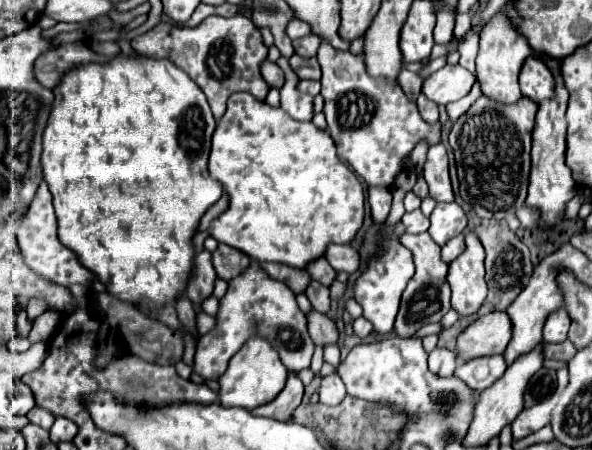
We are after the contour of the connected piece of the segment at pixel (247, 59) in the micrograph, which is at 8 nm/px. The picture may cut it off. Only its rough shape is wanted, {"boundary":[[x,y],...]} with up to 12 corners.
{"boundary":[[246,16],[160,22],[132,40],[204,90],[214,118],[234,92],[264,100],[268,56]]}

